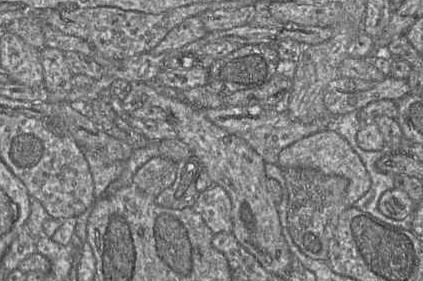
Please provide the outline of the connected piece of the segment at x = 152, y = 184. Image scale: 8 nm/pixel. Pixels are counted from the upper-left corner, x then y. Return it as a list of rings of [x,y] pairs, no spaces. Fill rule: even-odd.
[[[158,156],[151,158],[137,170],[133,184],[141,191],[157,197],[174,183],[176,174],[176,163]]]

